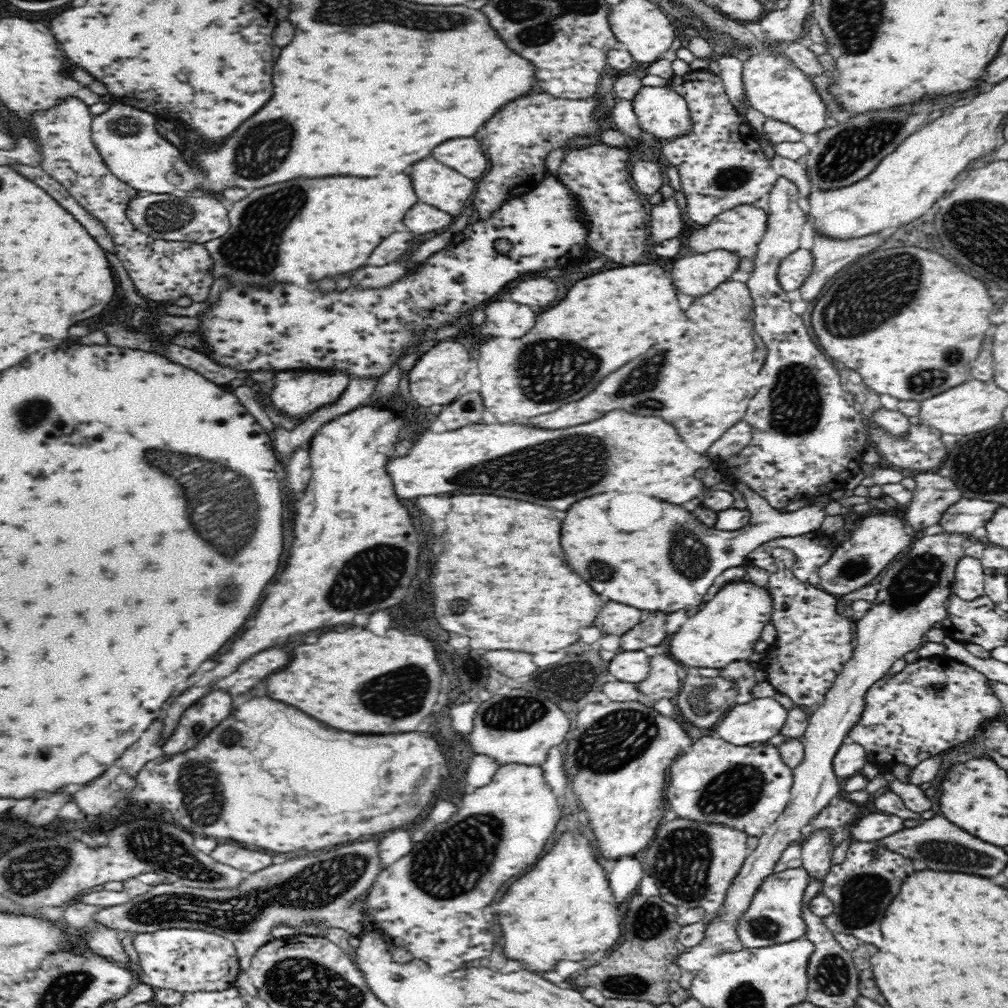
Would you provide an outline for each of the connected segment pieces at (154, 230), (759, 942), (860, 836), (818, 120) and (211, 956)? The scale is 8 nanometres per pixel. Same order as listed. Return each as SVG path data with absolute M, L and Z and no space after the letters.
M138 192L127 202L128 220L153 239L182 241L202 244L222 236L231 228L228 210L214 200L214 197L202 197L200 193L152 194Z
M802 865L775 872L764 879L736 926L742 944L746 948L755 949L804 939L807 932L803 908L804 892L811 879L810 873Z
M868 814L849 825L845 836L851 843L877 842L898 832L902 827L902 818L894 814Z
M777 53L749 56L743 62L741 79L749 106L758 110L766 119L789 124L802 134L820 133L823 130L825 120L830 116L825 104L808 77L783 55Z
M169 928L149 933L135 933L133 944L138 953L141 968L152 981L154 988L172 988L178 992L221 991L234 986L237 974L241 970L239 956L234 943L222 935L191 928Z

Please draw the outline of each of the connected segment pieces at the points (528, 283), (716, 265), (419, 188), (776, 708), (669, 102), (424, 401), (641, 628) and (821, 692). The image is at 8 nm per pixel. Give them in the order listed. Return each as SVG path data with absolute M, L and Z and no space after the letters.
M552 278L522 280L508 290L508 296L520 304L550 304L556 300L558 286Z
M718 250L707 254L696 254L676 259L672 270L670 270L672 284L674 284L676 292L686 294L686 296L692 296L692 298L710 294L712 290L718 288L721 282L731 278L731 272L738 267L739 257L739 254Z
M424 158L412 164L410 180L414 184L418 200L432 204L455 217L459 216L476 191L474 180L434 158Z
M774 698L753 699L746 704L733 704L714 725L720 739L734 746L747 746L754 742L764 743L780 732L787 712Z
M643 85L632 103L639 126L656 137L670 140L691 127L686 101L668 86Z
M440 342L438 346L426 350L411 366L407 375L409 393L421 410L427 409L432 404L447 406L461 395L460 390L466 384L468 370L470 370L470 354L466 346L454 342Z
M650 611L647 618L635 624L622 636L622 650L642 650L646 646L656 647L666 638L666 620L672 612Z
M778 568L775 573L769 573L767 587L774 599L774 612L769 623L776 630L776 639L757 662L757 670L764 671L765 681L772 685L777 693L785 694L798 707L816 708L824 704L826 694L835 686L844 663L853 655L851 617L838 613L838 598L836 595L801 581L792 574L791 569Z

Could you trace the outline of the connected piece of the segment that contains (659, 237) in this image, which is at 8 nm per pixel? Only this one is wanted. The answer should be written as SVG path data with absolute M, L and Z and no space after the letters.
M674 196L663 197L660 202L656 202L650 216L652 217L650 226L654 228L650 234L652 234L652 240L656 242L677 237L684 226L682 208Z

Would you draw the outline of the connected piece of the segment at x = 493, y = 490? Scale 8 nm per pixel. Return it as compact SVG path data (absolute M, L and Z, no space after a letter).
M612 410L610 414L598 418L598 420L588 421L588 424L578 424L574 428L540 428L532 423L524 423L522 421L513 421L512 423L478 423L471 424L454 431L446 431L442 433L436 433L431 429L426 429L426 434L420 436L420 440L416 442L416 446L412 448L410 456L408 458L394 458L390 464L388 464L388 472L394 480L394 486L396 486L396 494L400 498L416 498L420 494L446 494L446 492L460 492L460 494L494 494L494 496L504 496L504 498L518 498L518 500L526 500L526 502L534 502L534 504L542 504L542 506L550 506L550 508L556 508L556 510L566 510L572 502L580 500L580 498L586 498L586 496L592 496L592 494L598 494L598 492L608 492L608 490L618 490L618 492L644 492L648 496L656 496L656 498L664 498L668 502L676 502L676 504L682 504L690 498L704 498L703 486L701 481L694 477L694 472L700 470L700 468L707 468L712 465L714 460L707 453L698 453L686 444L678 432L668 426L662 418L644 418L644 416L636 416L636 414L630 414L630 412L624 412L624 410Z

